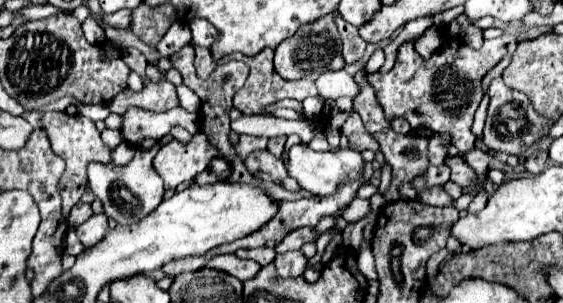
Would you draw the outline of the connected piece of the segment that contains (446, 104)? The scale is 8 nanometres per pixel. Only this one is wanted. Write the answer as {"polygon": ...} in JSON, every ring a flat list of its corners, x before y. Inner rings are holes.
{"polygon":[[451,38,429,60,423,60,411,44,403,44,391,72,371,74,367,80,373,86,387,120,401,116,409,120,411,128,427,126,435,132,451,132,453,146,467,152,475,146,471,124,481,102,481,78,503,58,503,54,507,54,507,48,502,38,484,40,481,50,473,50,457,38]]}

